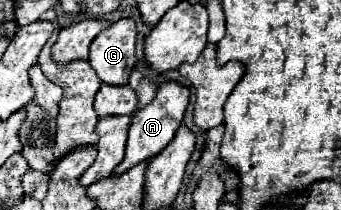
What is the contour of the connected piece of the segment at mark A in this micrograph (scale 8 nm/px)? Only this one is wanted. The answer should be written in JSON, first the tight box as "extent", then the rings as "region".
{"extent":[114,80,190,174],"region":[[[174,80],[162,82],[160,88],[156,90],[154,100],[150,104],[142,106],[140,110],[136,110],[136,114],[132,116],[128,144],[126,144],[126,156],[116,166],[114,174],[122,174],[122,172],[130,170],[132,166],[136,166],[140,160],[150,160],[152,156],[156,156],[160,152],[160,148],[164,148],[174,138],[174,132],[184,118],[184,110],[188,106],[188,100],[190,100],[190,90],[186,86],[182,86],[180,82],[174,82]]]}

